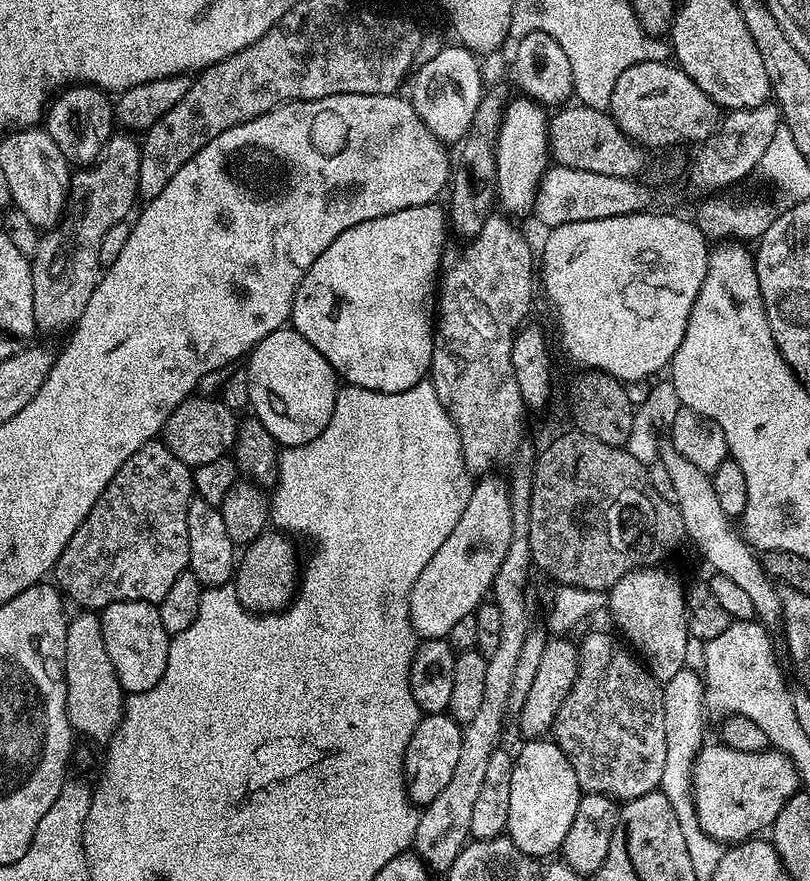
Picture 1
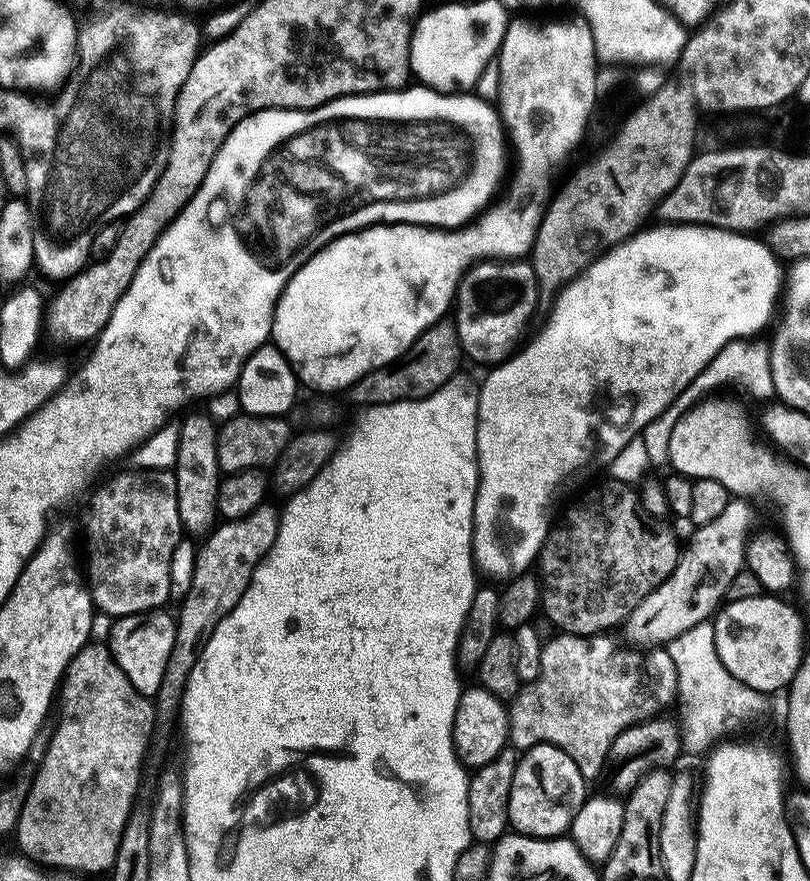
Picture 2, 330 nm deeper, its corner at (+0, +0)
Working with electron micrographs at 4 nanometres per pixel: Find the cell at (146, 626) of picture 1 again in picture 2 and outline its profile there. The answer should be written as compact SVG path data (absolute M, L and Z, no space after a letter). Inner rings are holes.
M168 610L122 616L112 625L112 633L108 635L106 641L108 649L112 651L118 666L122 666L122 674L130 678L134 690L138 690L143 696L155 697L156 691L162 685L167 662L170 661L170 654L174 649L176 628L177 621Z

